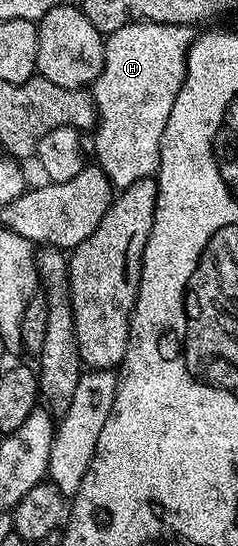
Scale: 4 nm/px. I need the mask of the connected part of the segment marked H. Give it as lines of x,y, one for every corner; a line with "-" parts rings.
136,21
105,37
103,71
91,86
97,106
91,153
97,156
95,164
107,175
114,190
126,189
131,183
156,174
163,127
171,119
175,95
181,90
185,60
194,36
194,30
187,25

